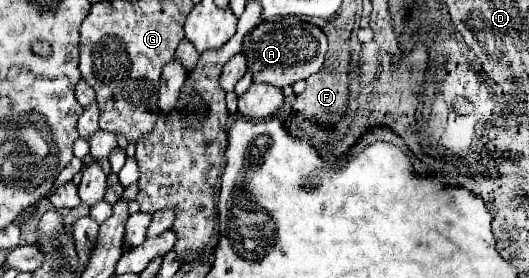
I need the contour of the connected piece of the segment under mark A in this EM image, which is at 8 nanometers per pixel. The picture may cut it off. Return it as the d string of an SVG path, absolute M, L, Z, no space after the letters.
M296 16L262 22L256 26L248 46L248 64L254 72L254 82L266 82L276 88L292 86L298 80L306 80L322 68L326 54L326 34L316 26Z

